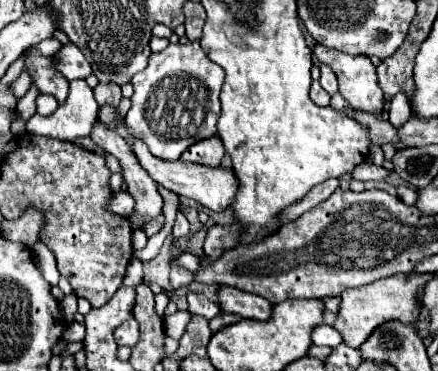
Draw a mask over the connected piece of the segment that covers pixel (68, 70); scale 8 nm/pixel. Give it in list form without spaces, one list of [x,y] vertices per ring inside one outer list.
[[[73,43],[63,45],[61,51],[55,55],[57,57],[57,69],[65,75],[65,79],[87,79],[91,75],[91,65],[85,59],[81,51]]]

